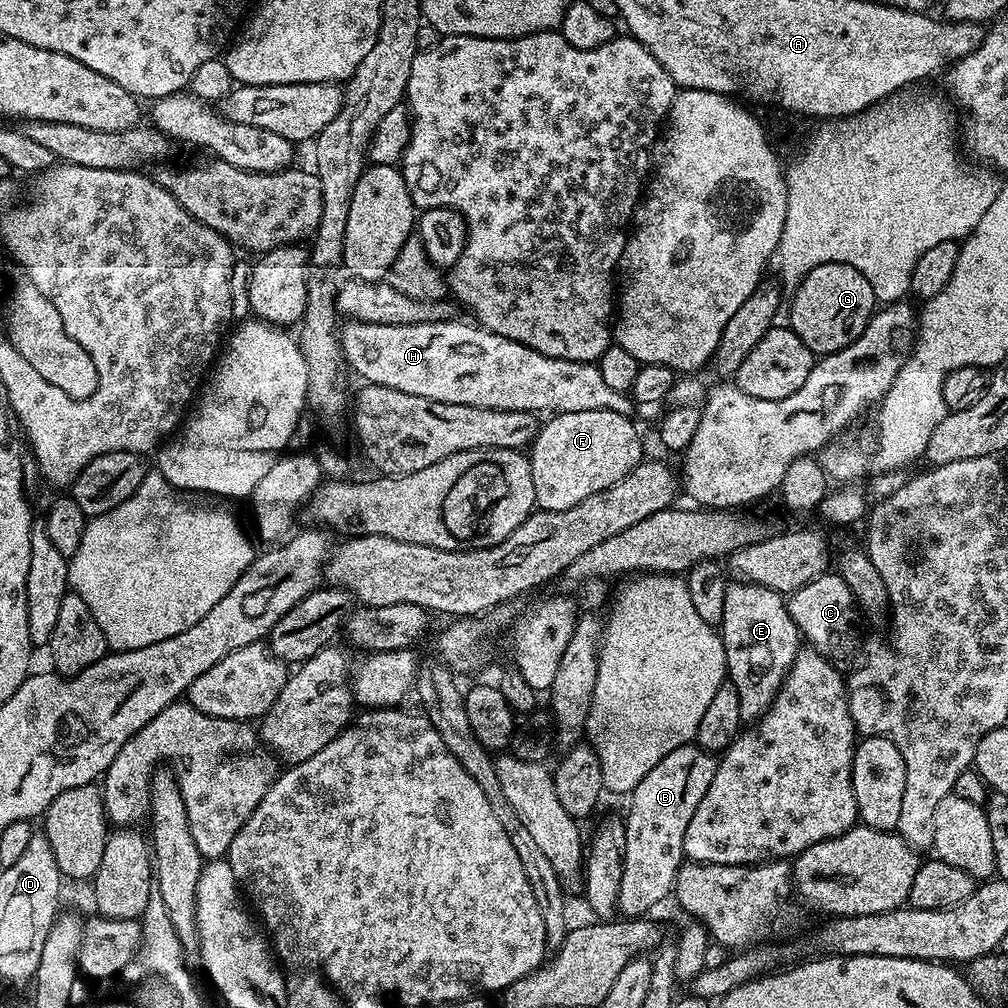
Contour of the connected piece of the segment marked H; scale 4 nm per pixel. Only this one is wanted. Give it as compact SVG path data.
M459 318L442 322L426 322L410 326L390 326L348 320L339 329L338 337L347 367L361 376L361 381L390 386L390 390L402 390L402 394L418 394L418 398L430 398L443 404L474 406L475 408L497 408L541 414L559 414L578 410L610 410L626 417L633 415L634 401L627 392L619 392L602 379L599 363L574 362L566 358L550 358L514 342L502 338L475 323L463 324Z

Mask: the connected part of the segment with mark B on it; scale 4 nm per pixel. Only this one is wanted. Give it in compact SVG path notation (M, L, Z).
M695 743L683 744L678 750L666 754L642 782L627 797L628 816L624 820L626 826L626 866L622 866L622 887L618 890L619 911L628 918L644 918L655 904L663 902L667 896L673 895L678 878L678 870L685 863L684 843L686 842L686 826L690 826L690 818L694 818L694 810L698 810L698 802L702 802L706 790L710 790L710 782L714 782L717 757L705 752Z

